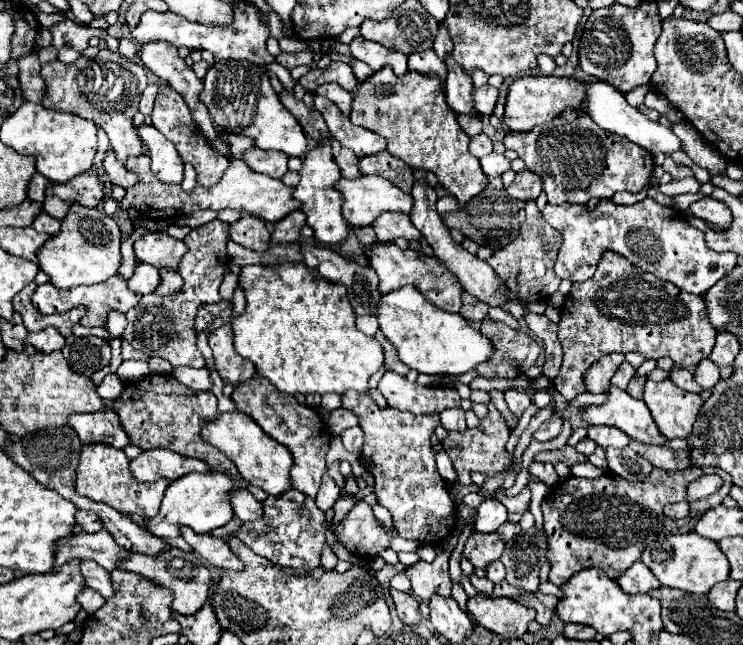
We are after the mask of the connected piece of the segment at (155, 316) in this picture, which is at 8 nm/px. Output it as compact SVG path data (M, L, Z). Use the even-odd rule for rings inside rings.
M213 220L205 226L195 228L191 234L185 236L185 244L189 250L179 262L179 274L185 278L183 294L179 296L167 296L165 300L157 300L157 296L143 296L141 302L127 312L127 328L123 332L123 338L131 342L135 350L141 350L147 356L159 356L171 362L173 368L179 366L193 366L203 368L205 360L201 352L195 346L195 312L201 304L207 302L219 302L219 286L223 282L225 274L225 262L227 262L227 230L229 224L223 220Z

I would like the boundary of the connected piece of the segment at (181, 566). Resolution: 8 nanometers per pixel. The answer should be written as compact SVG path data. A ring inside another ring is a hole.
M171 548L171 550L167 550L167 552L159 554L159 556L131 554L131 558L127 562L119 562L119 568L141 574L141 576L147 576L153 582L157 582L157 584L161 584L165 588L171 588L173 596L175 596L171 608L177 614L183 614L183 616L195 614L209 600L209 588L211 588L211 572L209 572L209 568L203 564L201 558L195 558L195 556L191 556L191 554L187 554L187 552L179 550L179 548Z

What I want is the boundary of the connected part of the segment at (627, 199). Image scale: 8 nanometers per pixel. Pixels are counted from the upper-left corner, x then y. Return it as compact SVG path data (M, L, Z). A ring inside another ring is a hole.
M646 189L639 193L631 193L627 191L617 192L613 196L613 202L617 202L617 204L635 204L643 200L646 196L647 196Z

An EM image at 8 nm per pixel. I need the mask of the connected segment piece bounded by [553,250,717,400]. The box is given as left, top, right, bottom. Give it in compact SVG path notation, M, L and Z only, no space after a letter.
M605 250L599 264L597 264L597 272L593 274L593 278L589 278L587 282L575 282L571 292L565 298L563 304L563 318L559 322L559 342L563 346L563 366L553 382L555 390L567 398L573 400L577 394L585 392L585 384L581 380L583 372L601 356L609 354L609 352L639 352L643 354L647 360L659 360L663 356L669 356L677 368L695 368L699 364L701 358L707 358L713 344L715 344L715 336L717 330L713 328L713 324L707 318L707 308L705 308L705 300L701 296L689 294L681 288L677 288L671 282L665 282L649 272L643 272L641 268L633 266L627 258Z

